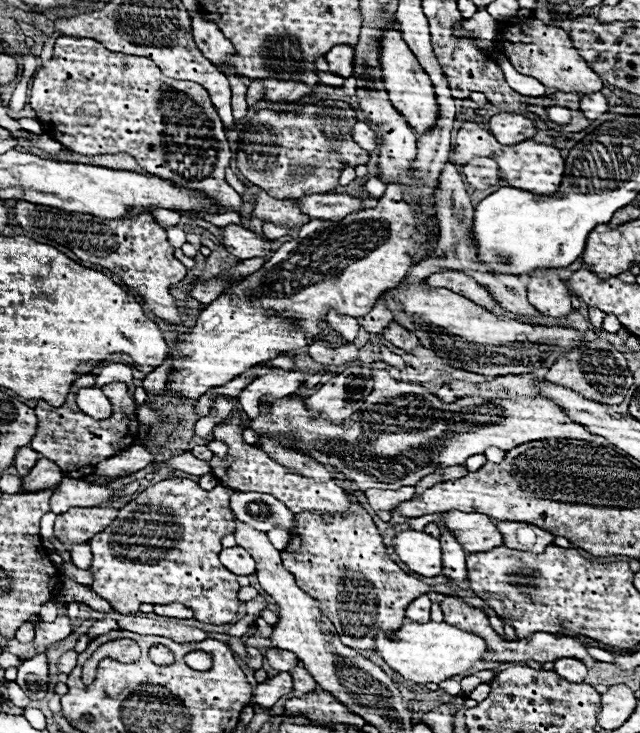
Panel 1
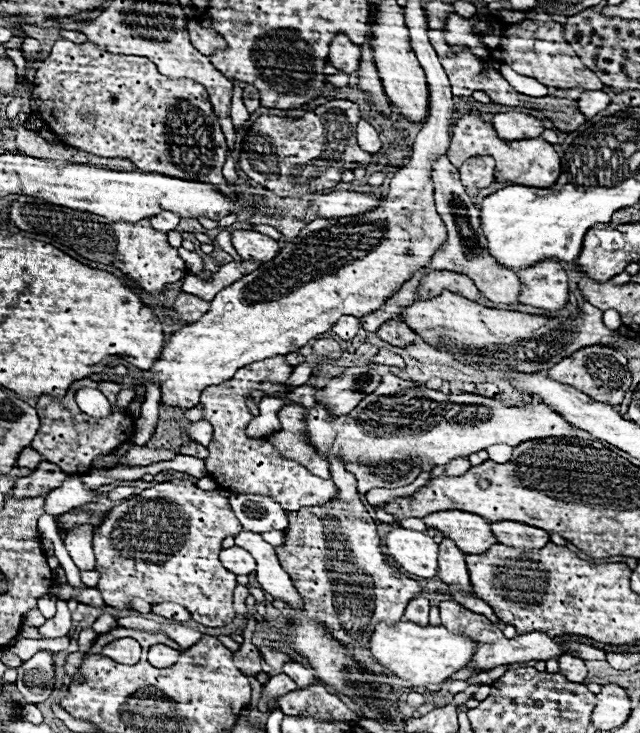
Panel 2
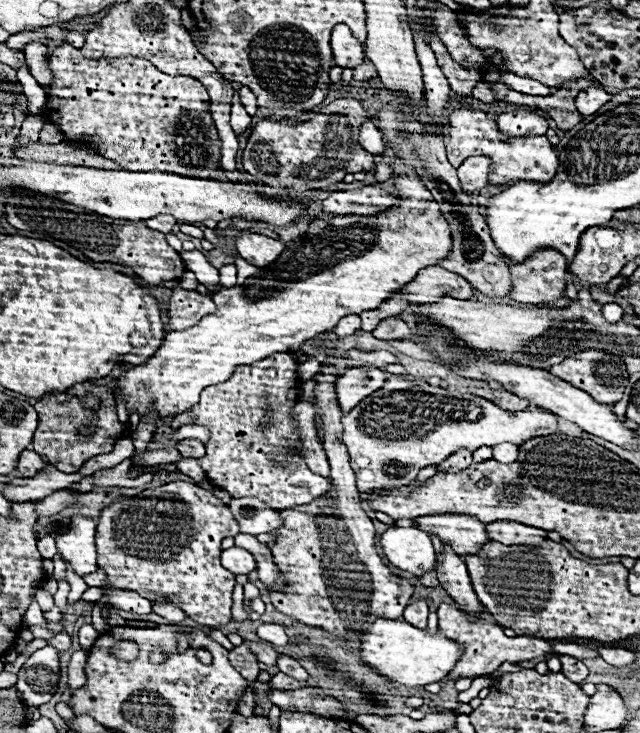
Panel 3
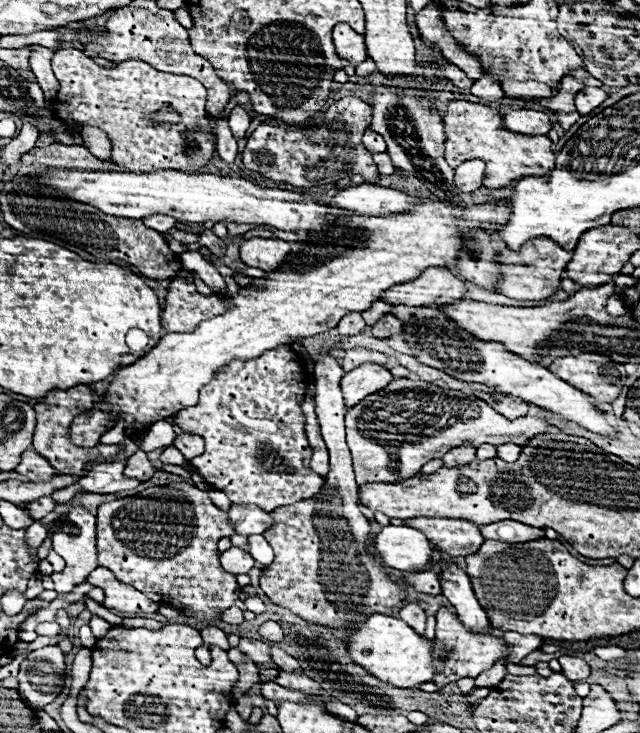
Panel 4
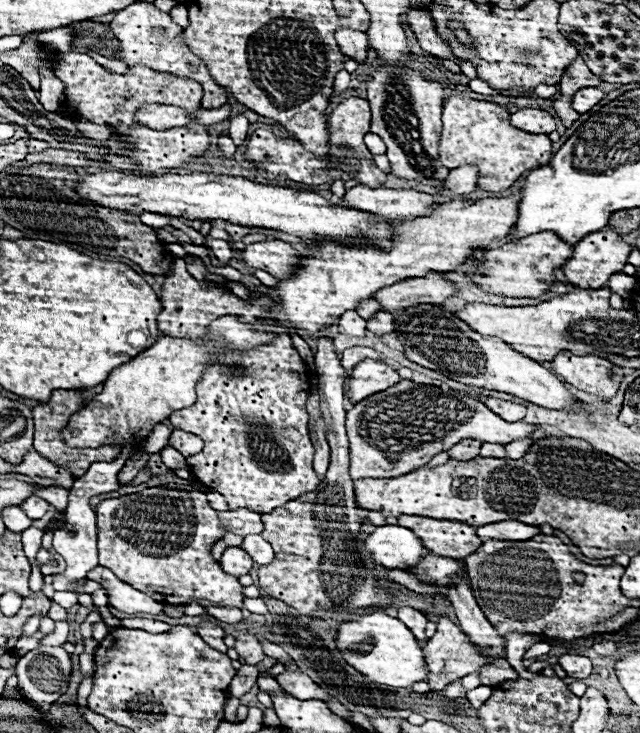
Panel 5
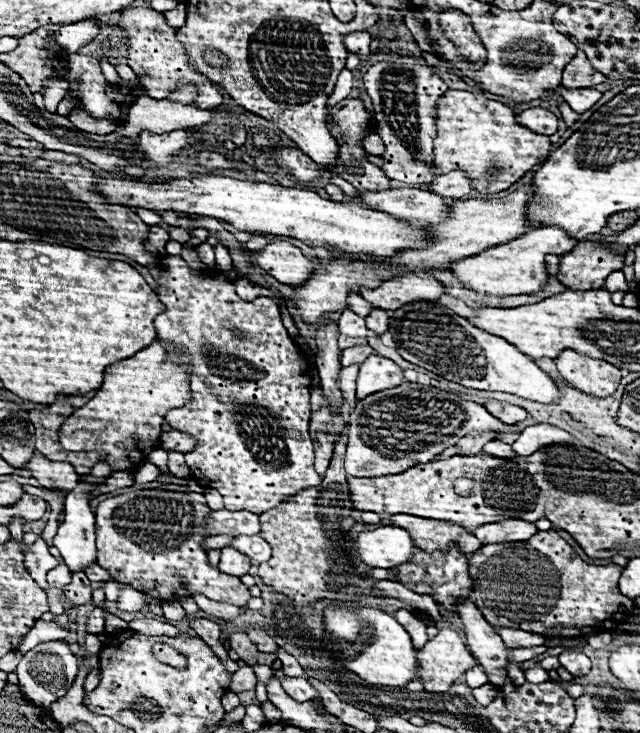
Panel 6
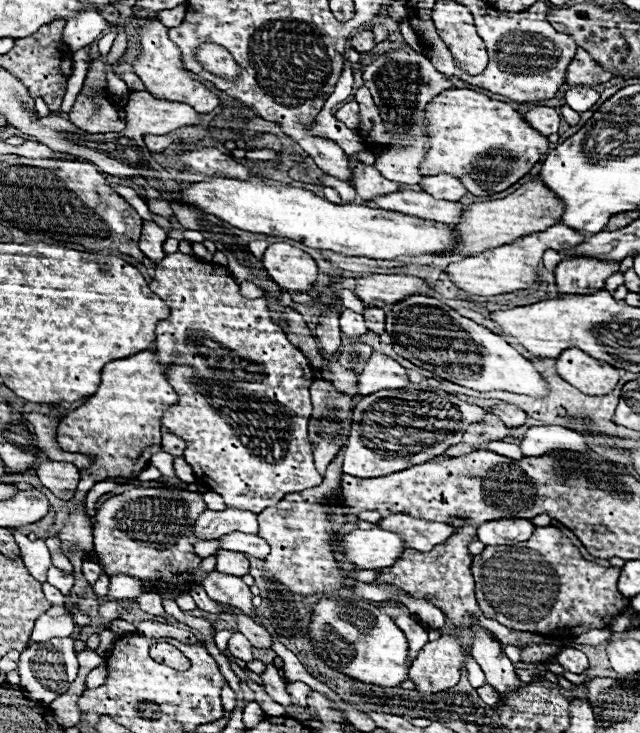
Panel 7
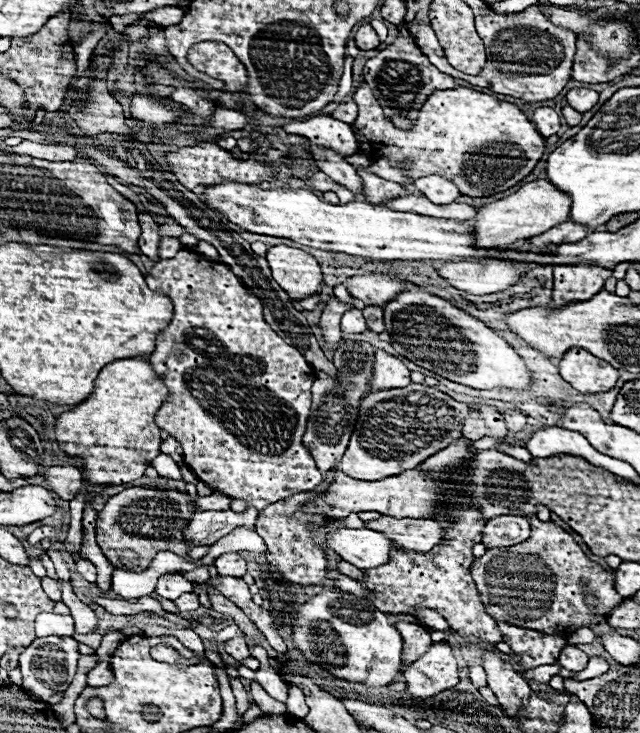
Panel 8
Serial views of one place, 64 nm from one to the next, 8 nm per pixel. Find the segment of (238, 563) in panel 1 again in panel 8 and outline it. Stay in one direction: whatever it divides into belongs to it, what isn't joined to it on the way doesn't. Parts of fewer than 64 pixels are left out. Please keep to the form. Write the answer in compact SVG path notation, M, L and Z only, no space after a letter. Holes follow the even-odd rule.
M228 552L220 558L216 558L214 566L218 568L218 574L220 576L234 576L234 578L242 578L246 574L246 562L234 554L234 552Z

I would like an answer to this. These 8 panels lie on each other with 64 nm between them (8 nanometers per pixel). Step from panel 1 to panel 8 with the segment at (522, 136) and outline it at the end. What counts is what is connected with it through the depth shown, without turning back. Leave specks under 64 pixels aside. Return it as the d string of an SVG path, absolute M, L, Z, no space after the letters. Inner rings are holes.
M544 106L544 108L538 108L534 112L534 124L536 124L538 132L544 138L548 138L548 136L552 136L552 134L558 132L558 128L560 128L560 116L552 108Z

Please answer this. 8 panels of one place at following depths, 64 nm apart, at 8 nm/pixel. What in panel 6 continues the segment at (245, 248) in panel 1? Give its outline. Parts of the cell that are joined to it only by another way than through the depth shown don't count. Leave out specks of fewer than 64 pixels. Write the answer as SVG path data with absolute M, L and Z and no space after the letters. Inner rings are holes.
M276 240L264 246L260 254L254 256L254 262L258 262L260 268L286 286L302 284L302 280L308 280L310 272L314 272L310 258L306 258L300 248L284 240Z

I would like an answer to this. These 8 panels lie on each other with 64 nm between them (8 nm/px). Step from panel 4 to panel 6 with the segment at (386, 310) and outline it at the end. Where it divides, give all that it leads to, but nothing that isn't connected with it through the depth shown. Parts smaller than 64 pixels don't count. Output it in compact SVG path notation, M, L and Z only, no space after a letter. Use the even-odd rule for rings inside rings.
M350 294L348 296L348 308L352 310L352 312L356 312L358 316L368 316L370 314L370 310L372 310L372 306L362 298L362 296L358 296L358 294Z

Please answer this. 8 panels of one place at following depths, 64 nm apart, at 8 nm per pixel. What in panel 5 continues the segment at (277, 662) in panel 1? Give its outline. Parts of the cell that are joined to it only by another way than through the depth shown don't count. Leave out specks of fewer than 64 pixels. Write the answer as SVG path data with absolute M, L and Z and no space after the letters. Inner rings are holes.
M238 634L234 650L240 654L240 658L246 664L258 664L258 662L264 660L262 646L260 646L260 642L252 634Z

